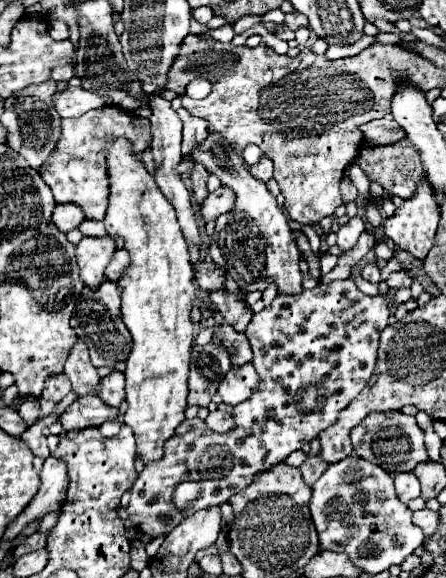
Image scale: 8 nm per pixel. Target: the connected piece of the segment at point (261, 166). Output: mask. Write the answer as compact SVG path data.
M263 156L255 166L249 168L249 172L251 172L257 180L267 182L267 180L271 179L273 176L273 162L271 162L267 156Z

